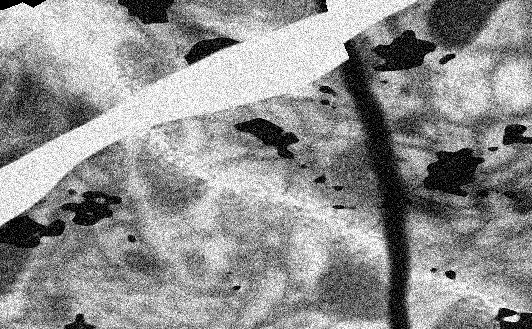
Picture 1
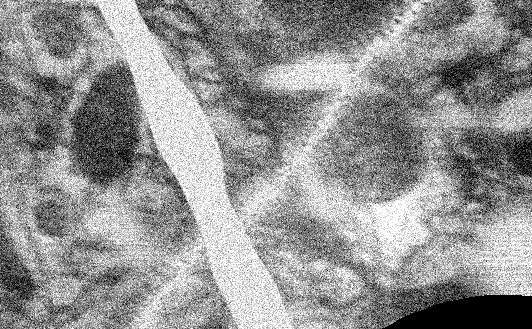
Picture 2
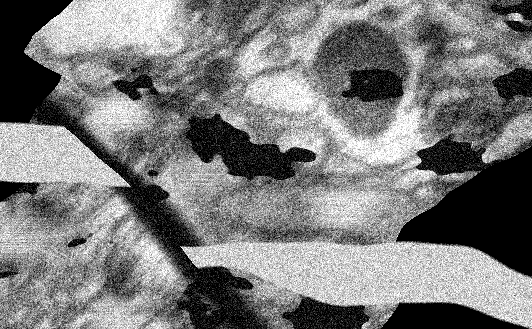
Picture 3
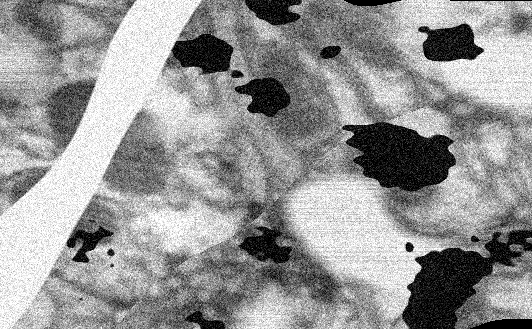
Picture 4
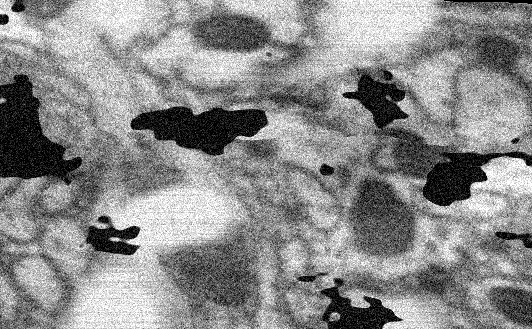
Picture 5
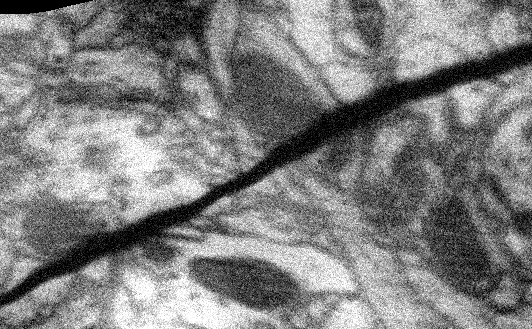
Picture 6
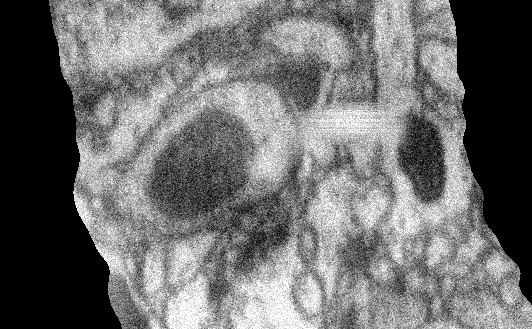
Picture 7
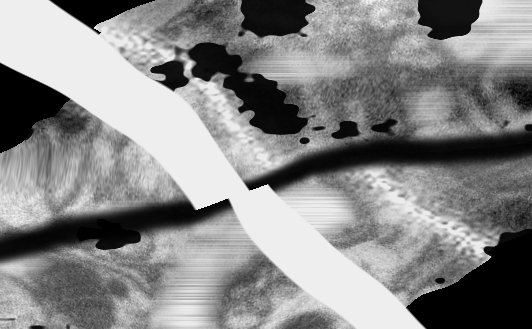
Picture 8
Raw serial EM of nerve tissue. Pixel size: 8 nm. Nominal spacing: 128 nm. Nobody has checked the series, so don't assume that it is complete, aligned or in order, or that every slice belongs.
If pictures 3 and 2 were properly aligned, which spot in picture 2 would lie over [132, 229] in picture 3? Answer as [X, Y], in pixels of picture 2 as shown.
[448, 200]

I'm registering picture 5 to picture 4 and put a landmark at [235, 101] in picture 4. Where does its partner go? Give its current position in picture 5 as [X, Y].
[269, 270]

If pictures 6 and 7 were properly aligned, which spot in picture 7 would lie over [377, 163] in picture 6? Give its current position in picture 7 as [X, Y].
[280, 40]

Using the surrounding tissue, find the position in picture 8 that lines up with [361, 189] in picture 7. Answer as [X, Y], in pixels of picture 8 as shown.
[245, 292]

